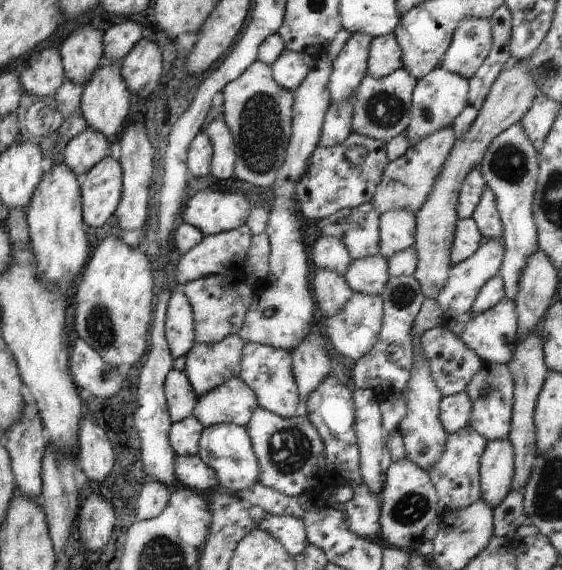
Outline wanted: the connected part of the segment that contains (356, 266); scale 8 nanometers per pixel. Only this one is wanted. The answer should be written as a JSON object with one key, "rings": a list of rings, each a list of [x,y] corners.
{"rings":[[[382,255],[353,260],[344,275],[353,292],[366,296],[381,296],[390,277],[387,260]]]}

